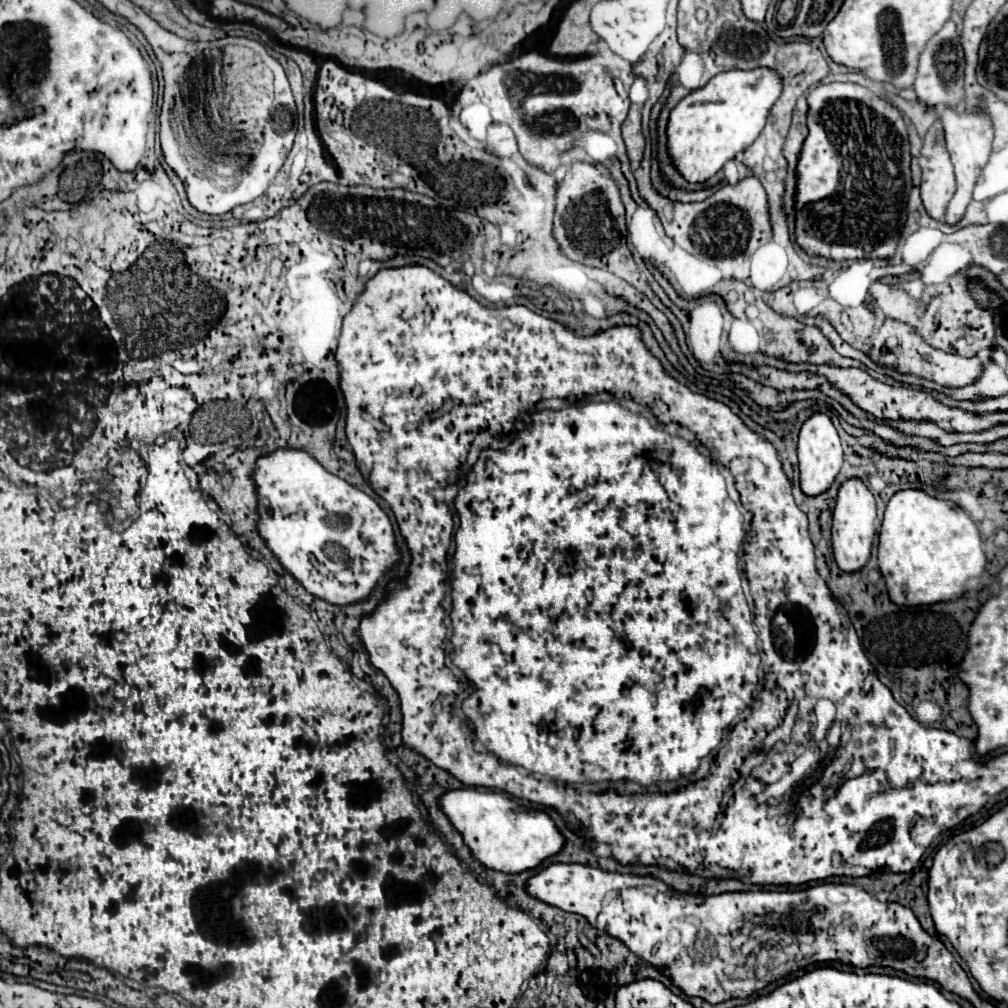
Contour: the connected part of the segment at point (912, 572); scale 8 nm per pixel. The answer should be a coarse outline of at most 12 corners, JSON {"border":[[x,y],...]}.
{"border":[[897,492],[879,568],[897,606],[949,602],[985,570],[975,522]]}

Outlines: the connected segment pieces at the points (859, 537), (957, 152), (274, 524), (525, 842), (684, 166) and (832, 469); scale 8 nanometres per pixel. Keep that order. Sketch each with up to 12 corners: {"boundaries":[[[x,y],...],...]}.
{"boundaries":[[[859,478],[839,488],[835,562],[859,572],[871,558],[875,498]],[[943,108],[941,124],[957,192],[945,224],[961,222],[983,166],[993,124],[987,114]],[[307,452],[259,458],[259,534],[313,596],[401,560],[381,506]],[[451,790],[441,808],[487,868],[519,874],[559,854],[547,812],[501,792]],[[775,70],[721,72],[671,110],[667,150],[691,184],[753,144]],[[825,414],[799,432],[805,496],[831,488],[841,464],[839,434]]]}

